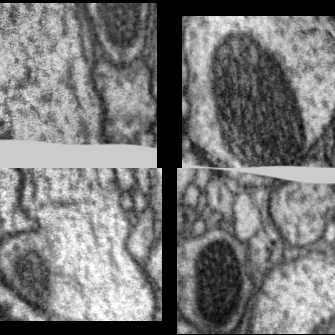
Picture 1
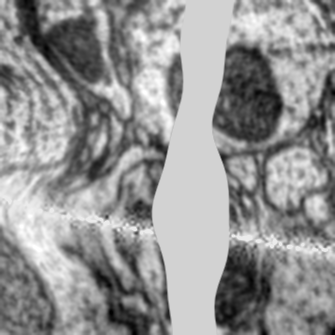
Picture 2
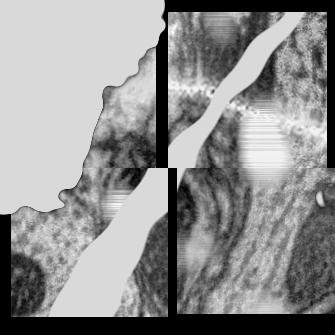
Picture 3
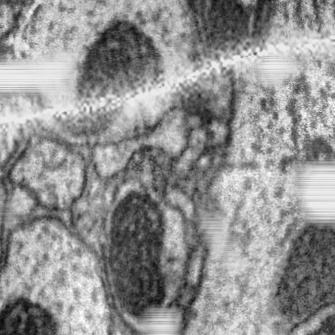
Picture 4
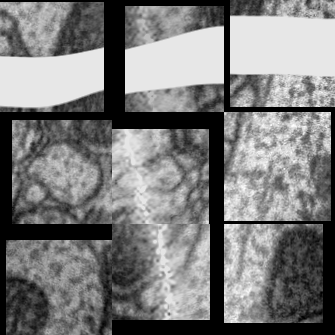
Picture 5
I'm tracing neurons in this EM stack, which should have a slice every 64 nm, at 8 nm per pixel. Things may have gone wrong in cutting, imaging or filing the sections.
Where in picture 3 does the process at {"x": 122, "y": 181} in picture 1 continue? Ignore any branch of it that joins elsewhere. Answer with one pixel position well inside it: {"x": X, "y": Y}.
{"x": 220, "y": 136}

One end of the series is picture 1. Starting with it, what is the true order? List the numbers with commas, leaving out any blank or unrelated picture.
1, 5, 4, 3, 2

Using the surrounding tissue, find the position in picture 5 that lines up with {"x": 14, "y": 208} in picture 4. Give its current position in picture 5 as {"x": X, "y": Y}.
{"x": 27, "y": 197}

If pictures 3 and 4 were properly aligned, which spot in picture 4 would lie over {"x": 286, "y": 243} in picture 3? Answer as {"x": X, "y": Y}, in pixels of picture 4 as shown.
{"x": 275, "y": 262}

